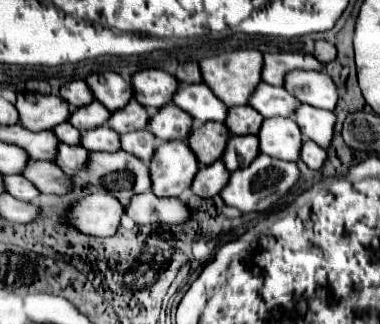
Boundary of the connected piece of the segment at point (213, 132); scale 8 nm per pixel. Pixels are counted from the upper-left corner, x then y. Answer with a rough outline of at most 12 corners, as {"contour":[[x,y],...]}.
{"contour":[[207,121],[195,127],[189,145],[201,165],[221,159],[229,129]]}

